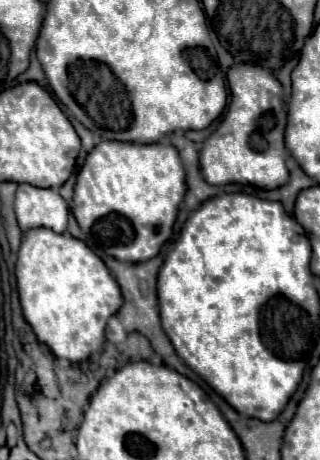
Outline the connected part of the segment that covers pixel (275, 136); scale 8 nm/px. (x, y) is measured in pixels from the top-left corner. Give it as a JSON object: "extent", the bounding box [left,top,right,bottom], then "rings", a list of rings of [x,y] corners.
{"extent":[200,65,288,189],"rings":[[[232,65],[228,69],[232,91],[230,107],[218,131],[204,141],[200,151],[200,169],[210,185],[250,183],[262,189],[276,189],[288,183],[284,127],[286,109],[282,85],[268,69],[260,65]]]}

